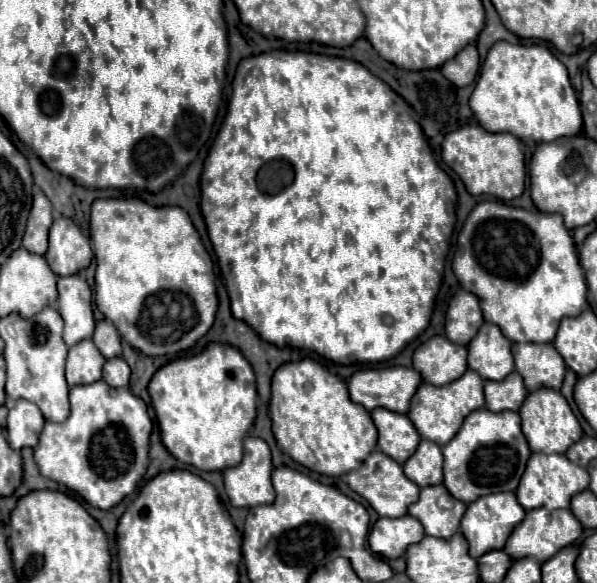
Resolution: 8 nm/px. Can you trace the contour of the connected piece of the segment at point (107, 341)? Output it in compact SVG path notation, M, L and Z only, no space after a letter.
M99 321L93 333L93 343L97 349L101 349L101 355L105 359L119 357L121 355L121 337L111 321Z

